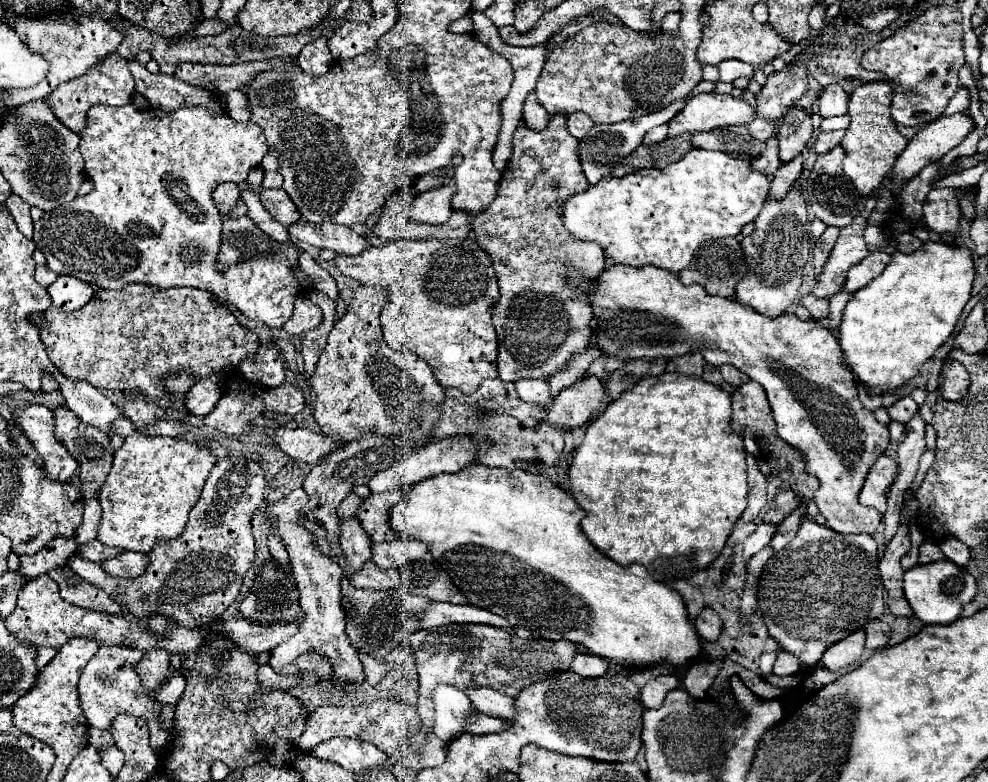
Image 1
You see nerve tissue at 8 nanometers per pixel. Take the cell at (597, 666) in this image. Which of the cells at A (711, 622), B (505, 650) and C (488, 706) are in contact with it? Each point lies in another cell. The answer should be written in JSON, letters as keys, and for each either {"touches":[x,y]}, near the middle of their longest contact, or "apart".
{"A":"apart","B":{"touches":[574,657]},"C":"apart"}

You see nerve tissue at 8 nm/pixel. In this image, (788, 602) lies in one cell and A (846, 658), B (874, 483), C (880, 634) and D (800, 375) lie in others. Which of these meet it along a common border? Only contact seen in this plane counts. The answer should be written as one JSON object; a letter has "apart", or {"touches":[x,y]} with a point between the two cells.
{"A":{"touches":[838,642]},"B":"apart","C":{"touches":[870,621]},"D":{"touches":[847,533]}}

